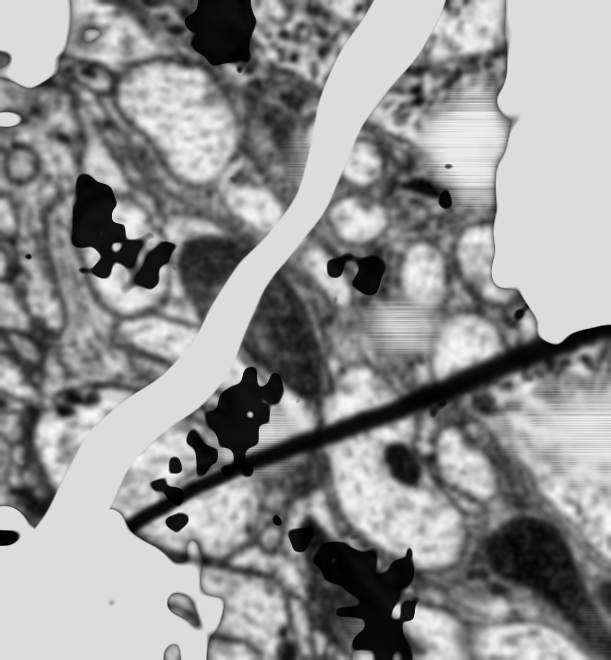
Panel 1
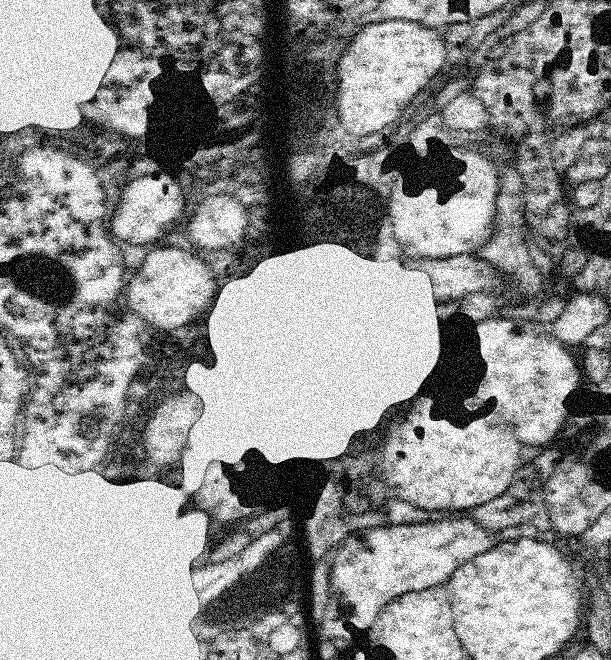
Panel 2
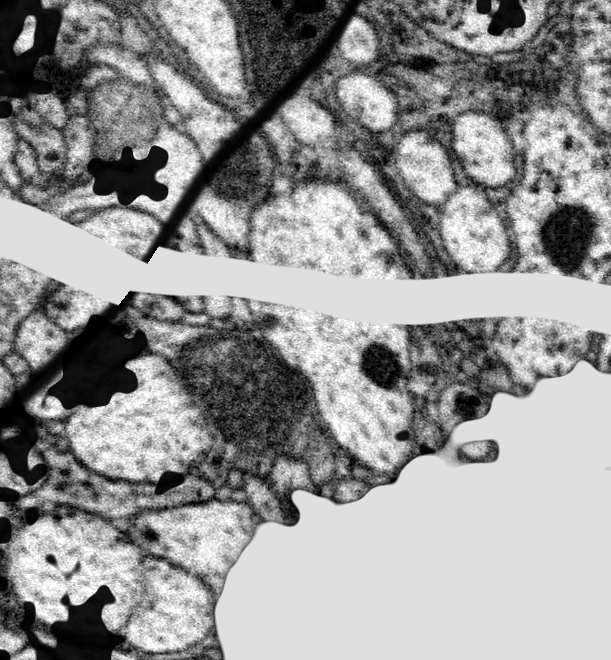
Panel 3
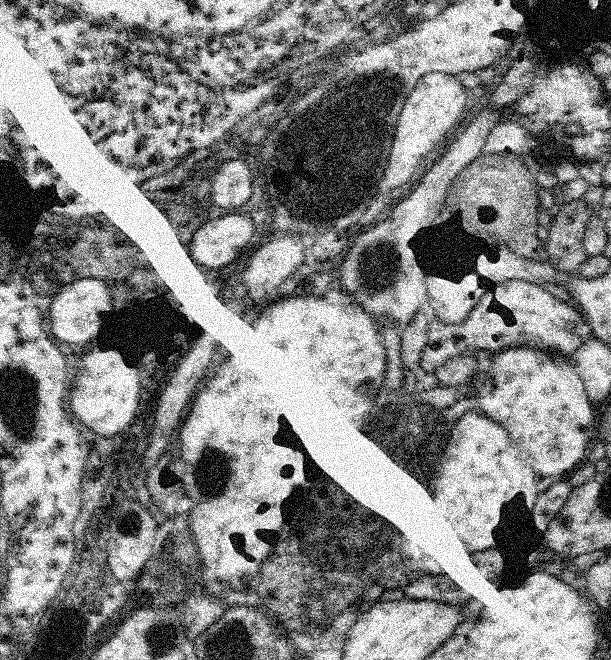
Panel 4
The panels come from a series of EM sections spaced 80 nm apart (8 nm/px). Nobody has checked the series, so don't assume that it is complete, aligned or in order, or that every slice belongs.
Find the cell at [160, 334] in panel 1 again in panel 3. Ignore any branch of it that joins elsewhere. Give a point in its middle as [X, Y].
[118, 236]

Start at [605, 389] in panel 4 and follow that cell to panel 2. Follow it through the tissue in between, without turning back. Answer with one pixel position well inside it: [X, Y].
[588, 311]

